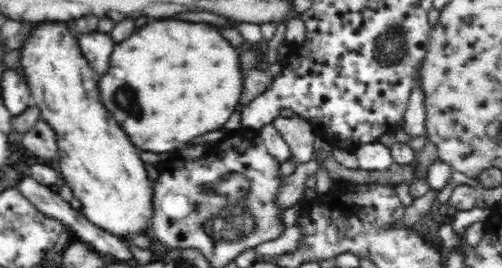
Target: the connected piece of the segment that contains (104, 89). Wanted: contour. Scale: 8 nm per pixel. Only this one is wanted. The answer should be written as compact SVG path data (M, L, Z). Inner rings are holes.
M164 20L142 26L122 44L114 46L110 57L110 69L98 81L99 96L107 110L118 118L132 144L148 152L177 152L182 144L206 132L219 130L228 122L228 116L236 110L242 94L242 70L236 48L210 24L194 24L180 20ZM136 112L142 112L140 120L134 120Z

